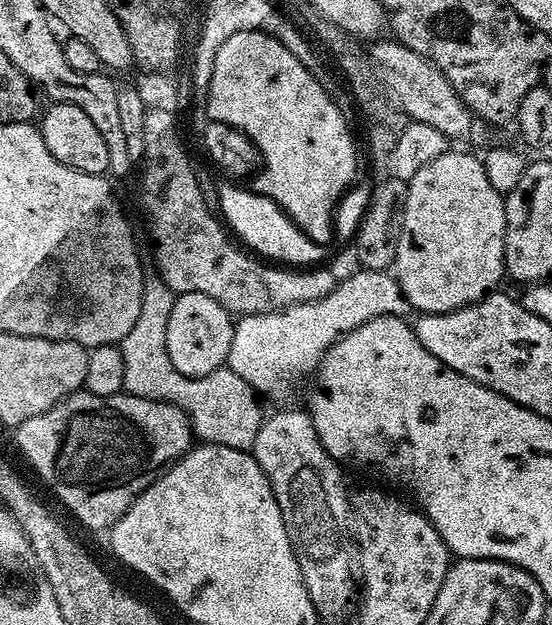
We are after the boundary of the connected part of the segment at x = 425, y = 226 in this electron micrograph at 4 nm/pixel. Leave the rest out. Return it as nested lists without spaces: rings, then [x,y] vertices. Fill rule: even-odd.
[[[449,149],[442,157],[430,161],[430,165],[425,165],[414,173],[412,179],[407,180],[408,192],[406,193],[406,205],[404,206],[404,216],[400,226],[400,236],[398,237],[398,253],[394,264],[394,274],[402,293],[406,297],[409,308],[413,312],[426,315],[437,315],[438,313],[450,313],[463,307],[469,307],[472,303],[477,303],[480,299],[486,298],[501,286],[500,278],[505,278],[504,269],[504,196],[500,195],[490,181],[486,181],[486,169],[479,158],[467,155],[464,151]]]

